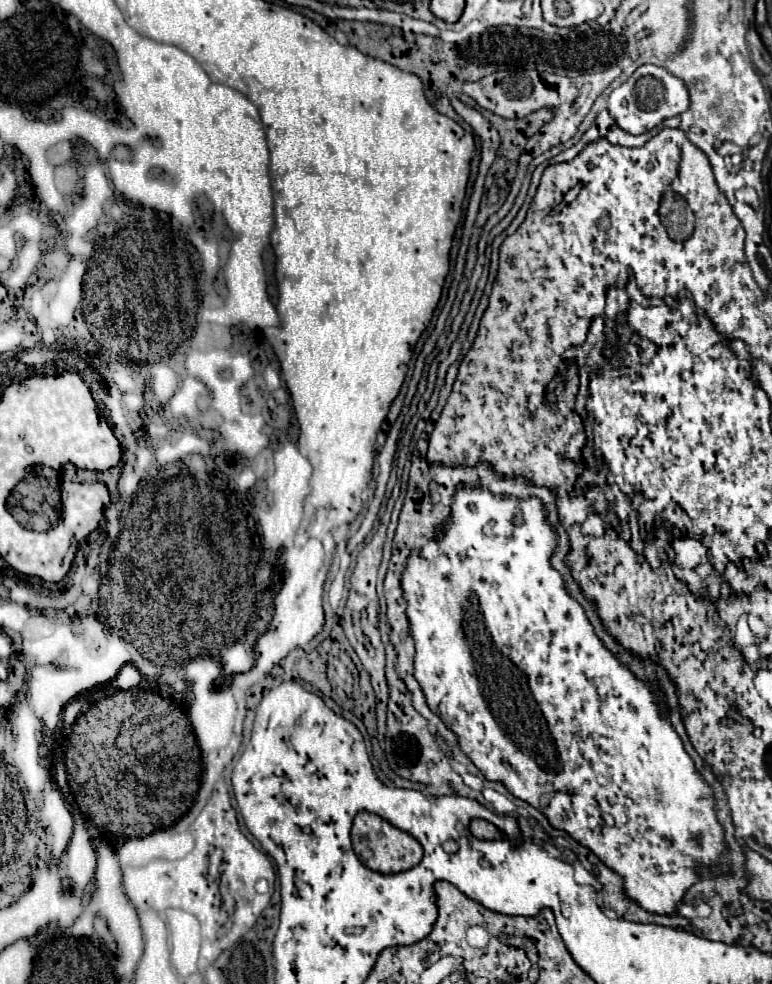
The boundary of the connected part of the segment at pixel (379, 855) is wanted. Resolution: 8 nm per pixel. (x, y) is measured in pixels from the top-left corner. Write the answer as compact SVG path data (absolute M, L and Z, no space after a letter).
M359 812L353 820L353 828L351 828L351 840L353 840L353 850L359 856L359 860L371 868L377 870L381 874L391 874L391 872L401 872L407 866L407 858L411 858L411 850L413 848L421 848L419 840L413 838L411 834L395 828L393 824L389 824L387 820L383 820L377 814L371 812Z

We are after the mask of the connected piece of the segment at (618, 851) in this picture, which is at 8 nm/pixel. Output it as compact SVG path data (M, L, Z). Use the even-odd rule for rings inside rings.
M459 488L459 492L455 494L455 504L453 504L453 510L451 510L451 518L453 518L453 522L451 522L449 530L447 530L445 536L439 538L439 542L437 542L437 544L439 544L439 556L429 562L429 560L421 558L419 554L411 554L411 560L407 562L407 572L403 572L403 592L405 592L405 596L407 596L407 618L411 620L411 634L413 634L415 650L417 650L417 652L415 652L415 678L419 680L419 684L421 684L421 688L423 688L423 692L425 692L425 698L427 698L429 708L431 708L435 714L439 714L441 720L459 736L459 746L461 746L461 750L471 758L471 762L481 770L481 774L483 774L487 780L503 782L503 784L507 786L507 790L509 790L513 796L517 796L517 798L529 802L531 806L535 806L537 810L541 810L541 812L549 818L549 822L551 822L555 828L561 828L561 830L569 832L575 840L579 840L583 846L587 846L589 850L593 850L609 868L613 868L617 874L623 876L625 892L627 892L629 898L633 898L639 906L643 906L643 908L649 910L649 912L657 912L657 914L671 914L671 912L675 912L675 910L677 910L677 904L681 902L681 898L683 898L683 894L685 894L685 890L687 890L693 882L697 882L697 878L699 878L697 872L695 872L695 866L697 866L697 864L715 864L715 862L719 862L719 860L721 860L723 864L727 864L727 858L725 858L725 844L723 844L723 828L719 826L719 822L717 822L717 818L715 818L715 802L713 802L713 798L711 798L711 790L705 786L703 778L695 772L695 764L693 764L693 760L689 758L689 754L685 752L679 734L673 730L673 726L669 724L667 716L663 716L663 710L661 710L661 706L657 704L657 688L651 686L651 684L645 684L645 682L637 680L625 666L621 666L621 662L619 662L619 660L599 642L599 638L595 636L593 626L589 624L589 620L587 620L587 616L585 616L585 612L583 612L583 608L581 608L581 606L567 594L567 590L563 588L563 578L561 578L559 572L553 570L551 564L549 564L549 556L553 554L557 536L555 536L555 532L551 530L551 526L549 526L549 522L547 522L547 518L545 518L545 508L543 508L543 504L541 504L539 500L535 500L535 498L529 498L529 500L513 500L513 498L507 498L507 496L493 496L493 494L489 494L489 492L485 492L485 490L479 490L479 488L475 488L475 490ZM515 514L521 514L521 516L525 518L525 522L523 522L521 526L513 526L513 524L511 524L511 516L515 516Z

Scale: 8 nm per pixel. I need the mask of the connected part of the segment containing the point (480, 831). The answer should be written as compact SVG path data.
M481 818L471 820L469 832L471 832L475 838L479 838L479 840L505 840L505 838L507 838L497 826L493 826L491 822L481 820Z

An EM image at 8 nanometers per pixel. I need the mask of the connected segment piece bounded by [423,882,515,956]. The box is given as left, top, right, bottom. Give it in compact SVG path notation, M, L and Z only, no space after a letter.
M439 882L435 884L435 892L437 892L437 904L439 904L439 918L435 922L435 930L423 940L423 944L435 944L439 948L439 952L443 954L455 954L459 956L461 952L461 944L467 944L465 940L465 930L469 926L483 926L491 936L499 936L499 934L513 934L513 916L505 916L505 914L497 914L493 910L487 910L483 904L467 898L463 892L459 892L453 884L449 882Z

